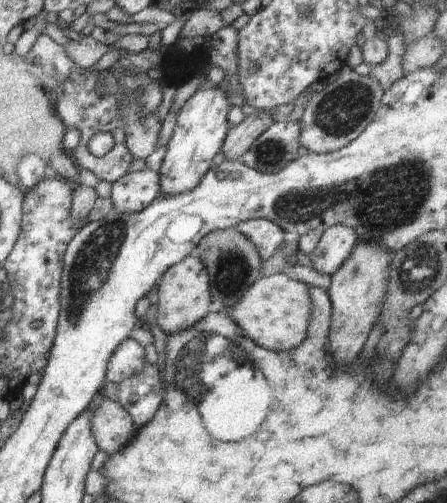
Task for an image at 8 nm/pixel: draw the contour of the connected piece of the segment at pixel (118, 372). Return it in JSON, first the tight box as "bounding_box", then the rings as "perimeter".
{"bounding_box":[106,339,146,383],"perimeter":[[[133,339],[120,342],[108,360],[106,383],[122,382],[134,374],[140,374],[146,366],[144,347]]]}

